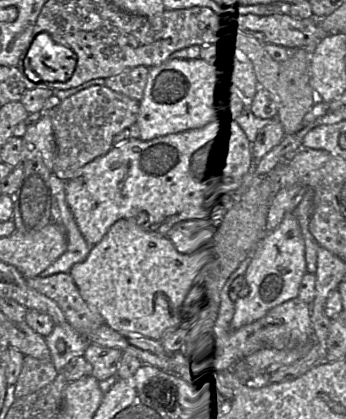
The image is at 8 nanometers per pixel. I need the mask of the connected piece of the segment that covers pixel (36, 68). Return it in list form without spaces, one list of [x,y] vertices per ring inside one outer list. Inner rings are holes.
[[[45,32],[36,35],[19,65],[24,75],[34,83],[66,82],[76,67],[74,52],[55,42]]]

